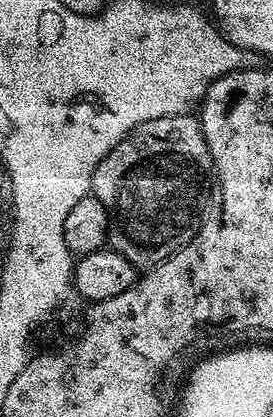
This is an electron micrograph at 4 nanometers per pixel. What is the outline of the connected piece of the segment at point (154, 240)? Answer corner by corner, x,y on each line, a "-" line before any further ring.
194,113
161,116
145,120
135,126
104,156
91,177
90,193
103,201
113,212
113,222
119,225
119,238
123,241
121,252
136,264
158,264
183,246
196,241
199,230
199,201
207,186
207,169
213,166
211,149
205,138
203,123

